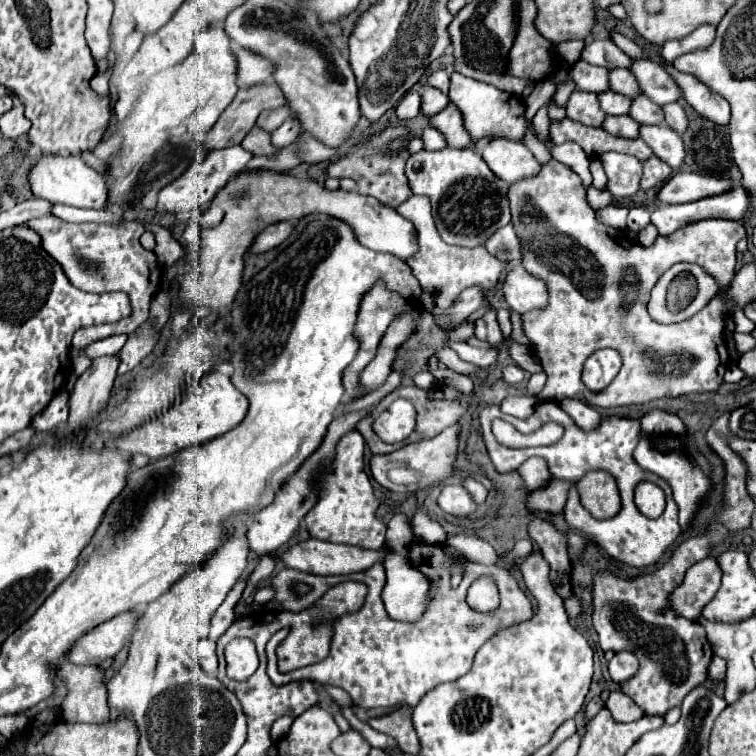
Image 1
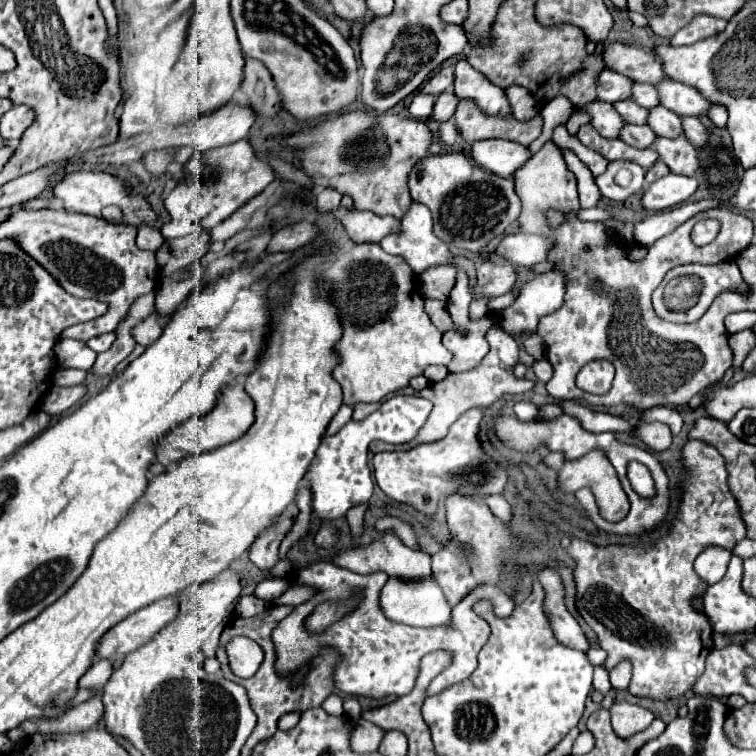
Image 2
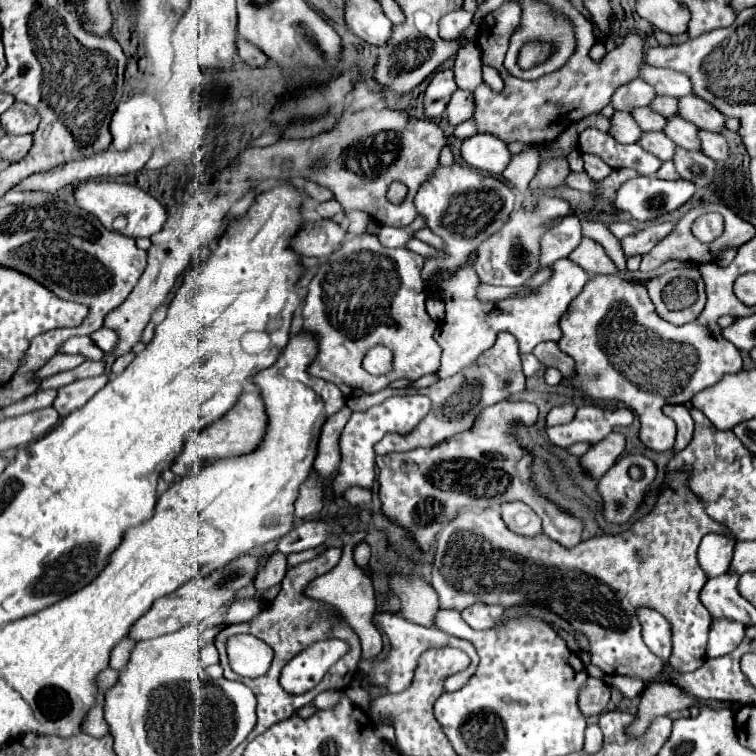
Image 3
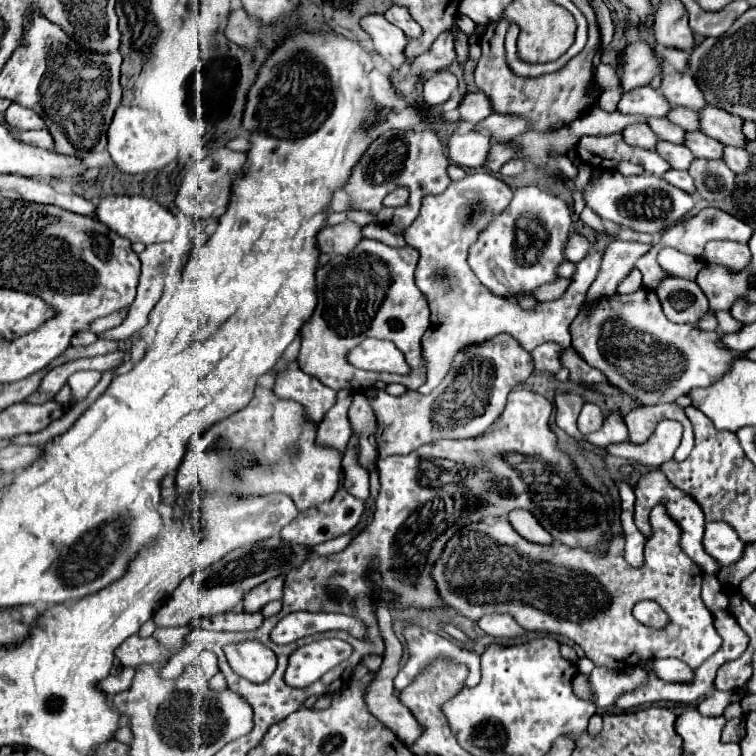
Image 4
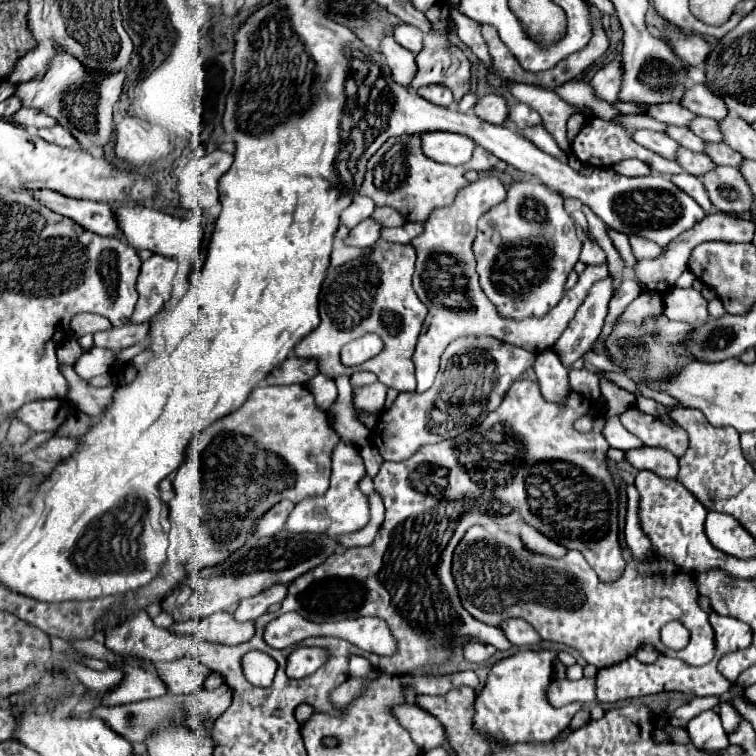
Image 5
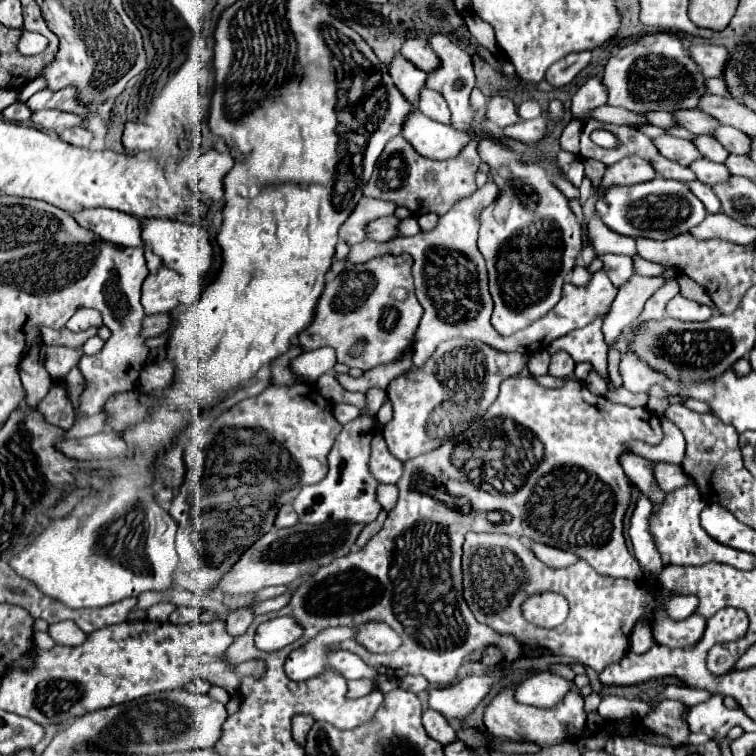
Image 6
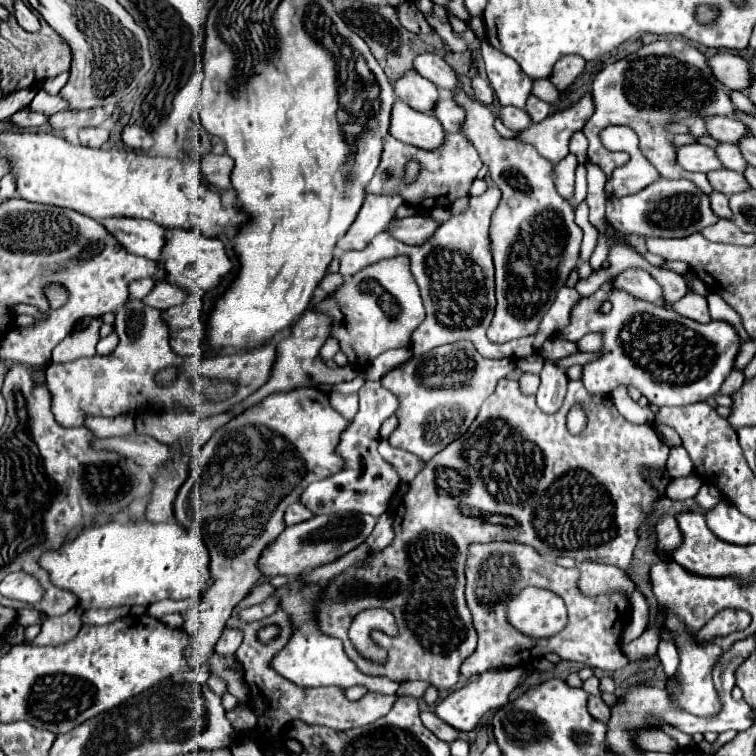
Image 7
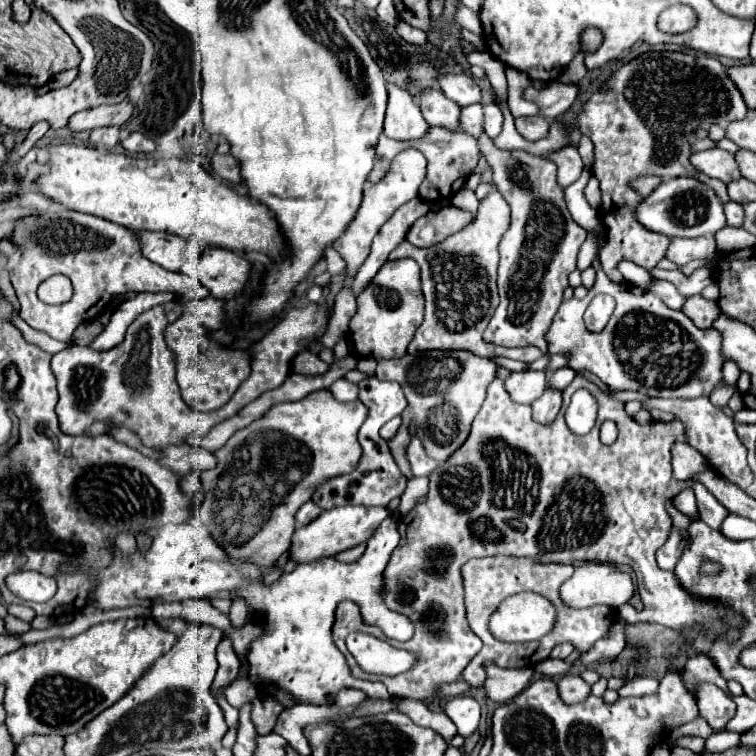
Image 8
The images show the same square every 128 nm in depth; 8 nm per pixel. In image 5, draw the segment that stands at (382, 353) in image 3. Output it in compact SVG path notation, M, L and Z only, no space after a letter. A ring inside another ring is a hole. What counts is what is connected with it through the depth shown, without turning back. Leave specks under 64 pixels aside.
M484 174L476 182L464 186L458 190L454 202L444 208L434 208L424 222L424 230L420 236L412 240L412 246L416 248L418 260L416 260L416 272L412 277L412 284L418 298L428 306L428 316L424 320L424 326L416 344L414 352L414 366L416 366L416 380L418 388L416 392L426 392L440 370L440 356L444 348L464 336L494 336L498 340L506 340L512 346L520 346L528 352L542 352L548 346L552 346L572 316L576 314L578 306L585 300L590 288L596 282L609 275L606 264L588 264L586 274L579 275L578 282L564 294L564 298L542 318L524 318L522 322L514 322L508 318L502 318L496 310L496 306L488 300L484 290L478 284L478 276L474 272L476 258L473 254L472 240L476 238L476 222L478 218L488 212L492 206L500 204L506 198L506 186L500 182L494 174ZM458 210L458 212L456 212ZM464 228L464 230L462 230ZM590 270L590 274L588 274ZM452 272L460 272L460 276L452 276ZM366 334L342 348L342 364L344 366L358 366L384 350L384 342L378 334ZM540 346L540 348L530 348Z

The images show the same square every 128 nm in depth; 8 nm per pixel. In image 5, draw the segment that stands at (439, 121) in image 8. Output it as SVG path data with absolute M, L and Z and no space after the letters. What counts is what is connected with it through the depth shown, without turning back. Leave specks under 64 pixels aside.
M386 34L380 42L380 52L386 58L386 64L392 70L392 76L396 82L408 86L408 80L412 80L414 72L416 72L416 62L414 62L414 54L408 52L404 46L400 46L394 40L394 34Z

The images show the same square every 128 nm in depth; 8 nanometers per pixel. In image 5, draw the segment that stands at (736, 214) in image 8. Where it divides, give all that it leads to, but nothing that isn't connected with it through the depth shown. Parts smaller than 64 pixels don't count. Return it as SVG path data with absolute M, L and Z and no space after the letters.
M682 172L682 174L674 174L670 180L672 180L680 190L684 190L688 196L692 196L692 198L698 202L698 206L702 206L706 212L712 210L712 204L710 204L710 200L708 200L708 194L706 194L706 190L704 190L704 184L702 184L702 180L700 180L698 176L692 176L692 174Z

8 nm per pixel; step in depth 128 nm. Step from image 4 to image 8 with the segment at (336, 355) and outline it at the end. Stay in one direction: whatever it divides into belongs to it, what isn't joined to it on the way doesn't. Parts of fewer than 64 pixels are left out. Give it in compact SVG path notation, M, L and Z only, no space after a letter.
M412 258L384 262L382 268L372 278L372 282L356 296L356 304L358 304L358 310L350 318L350 324L348 324L350 342L352 342L352 348L356 350L356 354L358 356L368 356L370 354L376 360L404 356L414 332L418 330L418 326L424 320L424 298L422 298L422 292L420 292L420 268L418 268L418 264Z

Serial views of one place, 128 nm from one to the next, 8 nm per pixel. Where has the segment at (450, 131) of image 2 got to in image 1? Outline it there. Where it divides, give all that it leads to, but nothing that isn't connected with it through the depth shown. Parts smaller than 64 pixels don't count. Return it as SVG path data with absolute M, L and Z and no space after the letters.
M426 128L422 132L422 142L424 142L424 150L434 150L434 148L444 148L446 146L444 138L434 128Z

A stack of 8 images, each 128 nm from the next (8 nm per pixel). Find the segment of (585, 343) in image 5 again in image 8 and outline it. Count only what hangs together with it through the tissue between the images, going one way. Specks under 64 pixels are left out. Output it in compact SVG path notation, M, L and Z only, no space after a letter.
M548 386L544 390L544 394L538 400L534 400L534 404L532 404L534 420L538 420L542 424L550 424L556 418L556 414L560 412L560 406L562 406L562 392Z

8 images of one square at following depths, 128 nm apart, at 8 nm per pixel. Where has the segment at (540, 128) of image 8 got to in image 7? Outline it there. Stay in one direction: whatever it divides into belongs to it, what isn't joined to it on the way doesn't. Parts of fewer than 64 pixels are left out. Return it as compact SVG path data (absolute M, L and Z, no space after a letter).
M502 106L500 120L510 130L518 130L518 132L522 132L524 128L528 128L530 122L532 122L526 110L520 110L520 108L514 108L514 106Z

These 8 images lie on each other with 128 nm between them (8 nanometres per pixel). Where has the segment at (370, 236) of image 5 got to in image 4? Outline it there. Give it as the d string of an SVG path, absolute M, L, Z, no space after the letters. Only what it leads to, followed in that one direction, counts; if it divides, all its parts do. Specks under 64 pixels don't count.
M342 222L336 226L322 226L316 234L316 246L322 254L344 254L350 252L358 242L360 226L354 222Z

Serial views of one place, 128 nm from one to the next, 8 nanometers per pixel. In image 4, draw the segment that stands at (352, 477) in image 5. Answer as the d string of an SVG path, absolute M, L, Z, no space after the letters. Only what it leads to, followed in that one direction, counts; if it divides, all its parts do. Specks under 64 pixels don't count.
M340 488L336 492L336 496L324 504L320 504L320 508L310 508L308 512L300 512L296 516L296 520L292 520L292 524L284 526L282 532L280 532L280 538L284 542L294 542L294 544L304 544L304 546L316 546L320 542L326 542L326 540L332 540L332 538L338 538L338 536L344 536L348 534L360 520L362 516L362 510L364 510L364 502L350 496L344 488Z

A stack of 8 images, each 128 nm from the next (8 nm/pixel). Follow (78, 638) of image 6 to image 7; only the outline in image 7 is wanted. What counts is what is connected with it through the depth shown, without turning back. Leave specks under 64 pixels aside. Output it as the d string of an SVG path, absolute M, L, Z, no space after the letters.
M76 606L60 618L46 618L42 622L42 632L38 634L38 638L32 644L36 644L36 646L46 646L46 644L56 646L56 644L64 644L64 642L74 640L76 634L80 632L80 628L82 628L80 614L82 614L82 608Z

